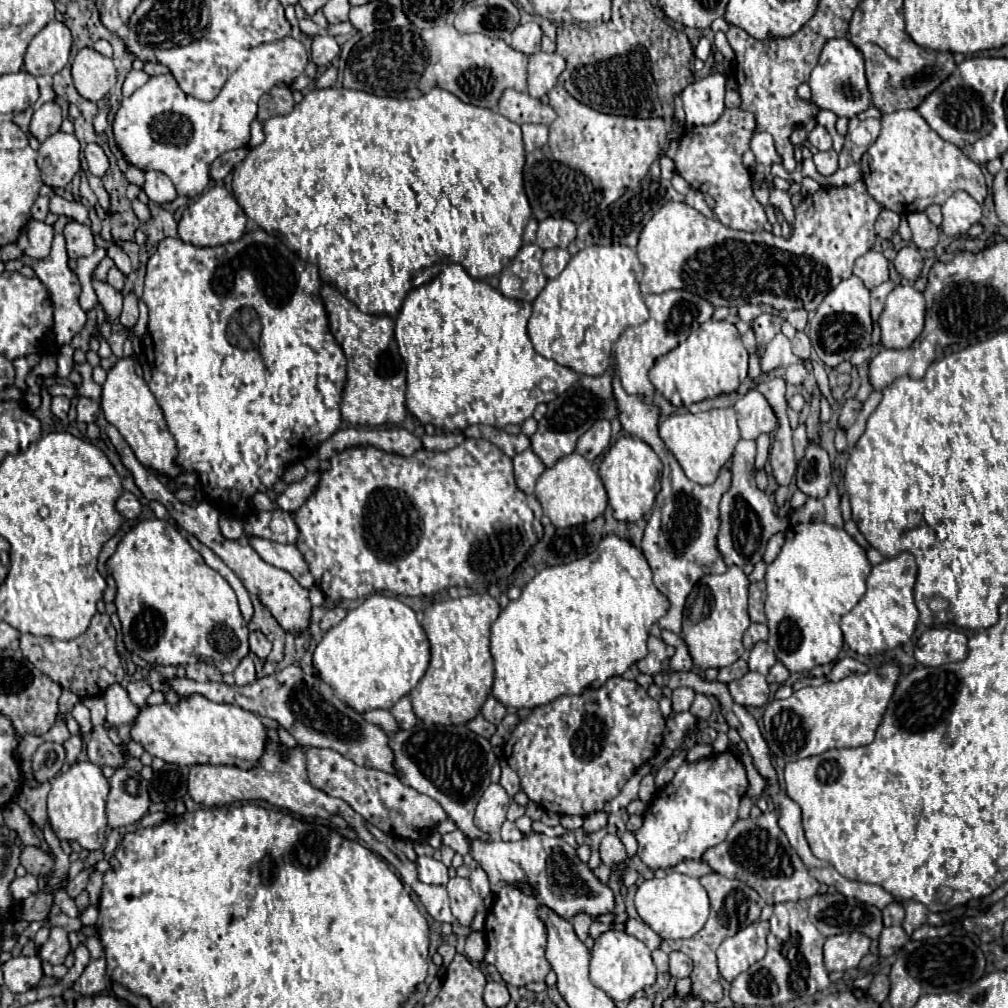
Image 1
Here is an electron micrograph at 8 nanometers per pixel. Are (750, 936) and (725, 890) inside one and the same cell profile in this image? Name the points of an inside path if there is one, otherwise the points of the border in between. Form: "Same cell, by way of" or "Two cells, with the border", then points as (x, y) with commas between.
Two cells, with the border (716, 956), (719, 945), (727, 937), (736, 935), (741, 929), (745, 929), (745, 927), (749, 927), (749, 925), (759, 920)

